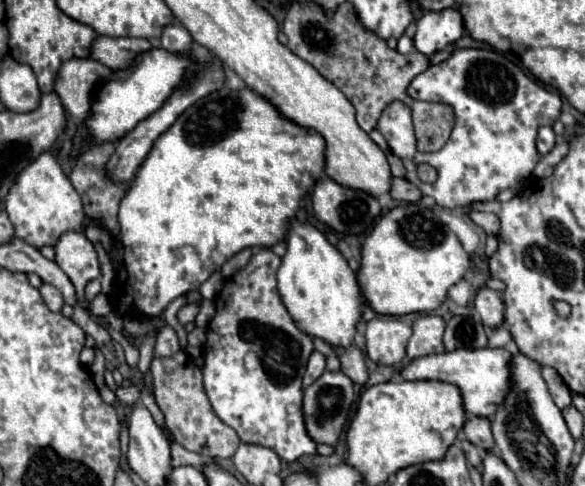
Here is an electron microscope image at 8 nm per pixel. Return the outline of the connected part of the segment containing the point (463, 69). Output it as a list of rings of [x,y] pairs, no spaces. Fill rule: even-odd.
[[[457,49],[447,61],[431,65],[417,75],[407,93],[411,99],[453,107],[455,125],[449,141],[435,153],[417,151],[411,107],[401,101],[393,101],[381,113],[377,129],[383,133],[391,151],[405,163],[405,177],[415,183],[423,195],[433,197],[439,207],[447,209],[473,201],[493,201],[499,191],[527,179],[541,157],[535,147],[539,125],[553,125],[561,115],[559,93],[537,85],[521,67],[491,49]],[[419,163],[429,163],[437,169],[439,177],[433,185],[417,177]]]

